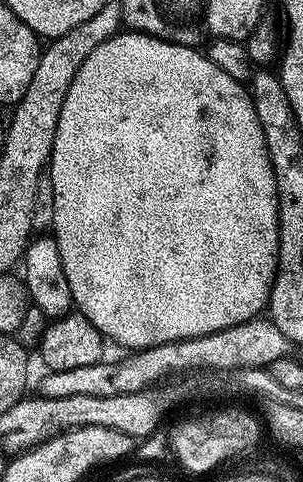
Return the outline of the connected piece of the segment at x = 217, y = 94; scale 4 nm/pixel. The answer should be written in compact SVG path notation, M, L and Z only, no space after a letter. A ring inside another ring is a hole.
M132 30L118 31L110 40L95 46L95 50L87 54L87 62L79 66L71 90L67 90L67 99L59 114L59 126L55 130L53 152L49 156L47 179L53 191L51 235L59 246L59 258L63 258L63 274L67 274L67 282L71 285L71 298L76 311L86 316L106 341L114 340L125 350L140 350L163 342L206 336L215 330L227 330L227 326L239 326L239 322L252 320L266 311L277 273L281 229L277 179L263 138L263 126L259 126L259 114L255 114L248 87L219 70L204 51Z

